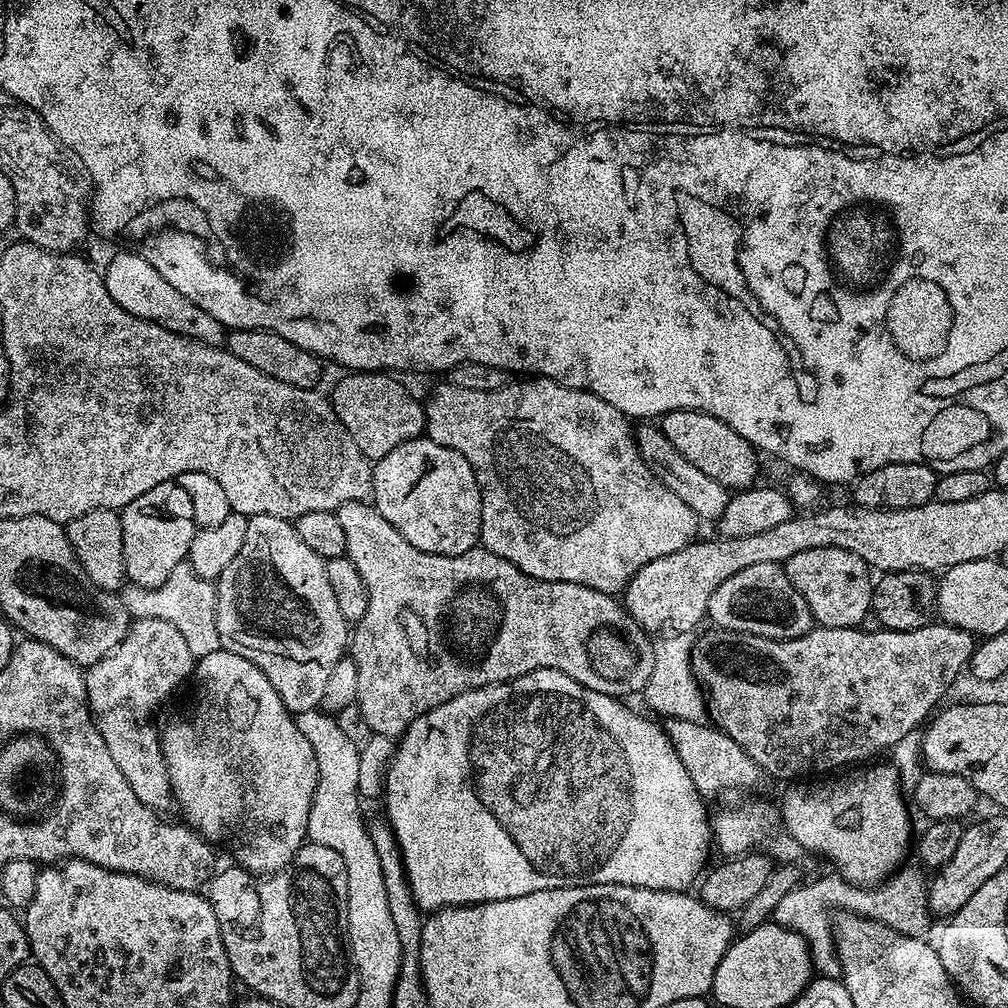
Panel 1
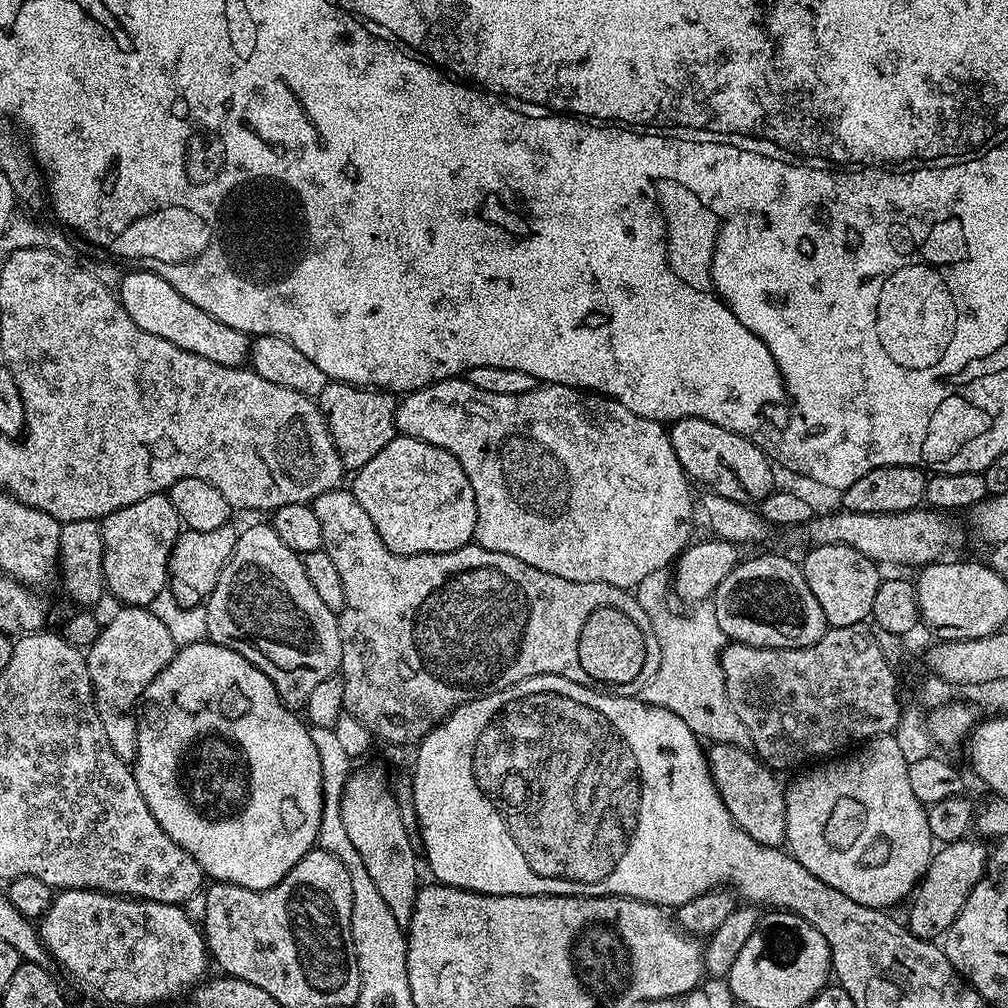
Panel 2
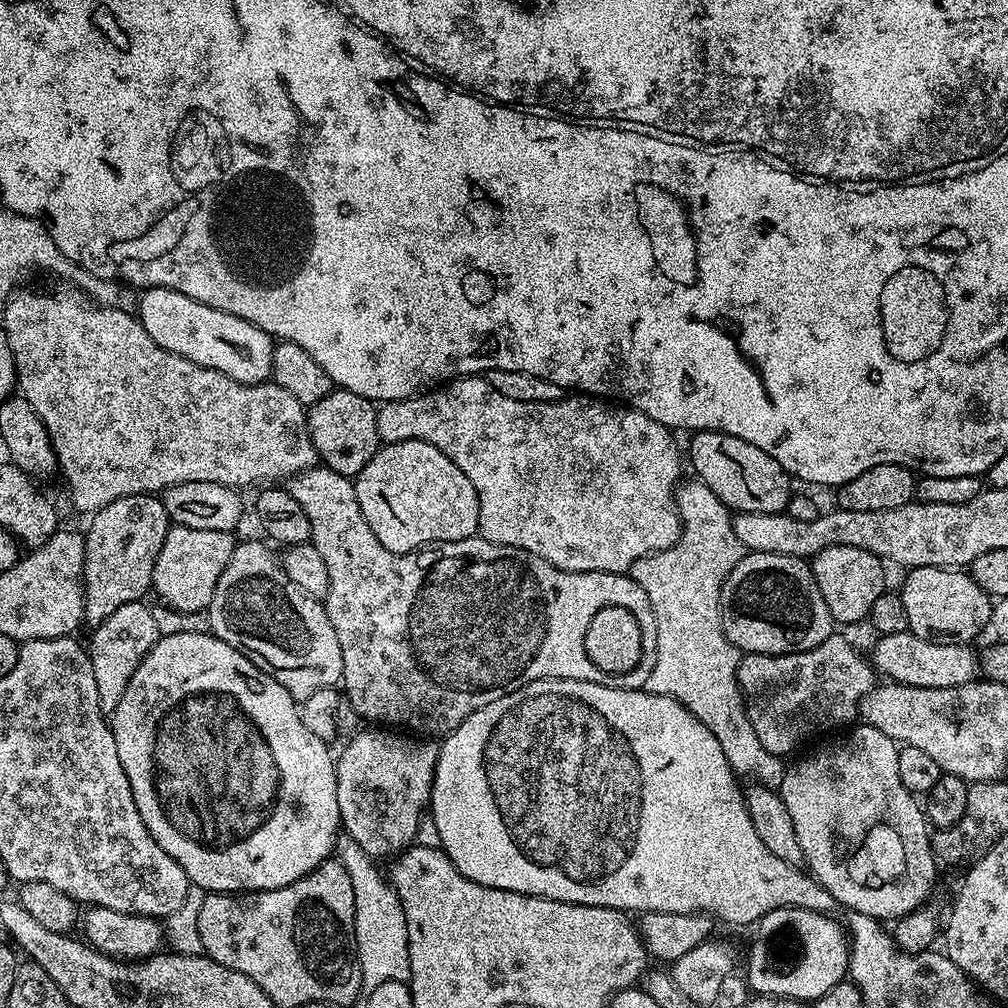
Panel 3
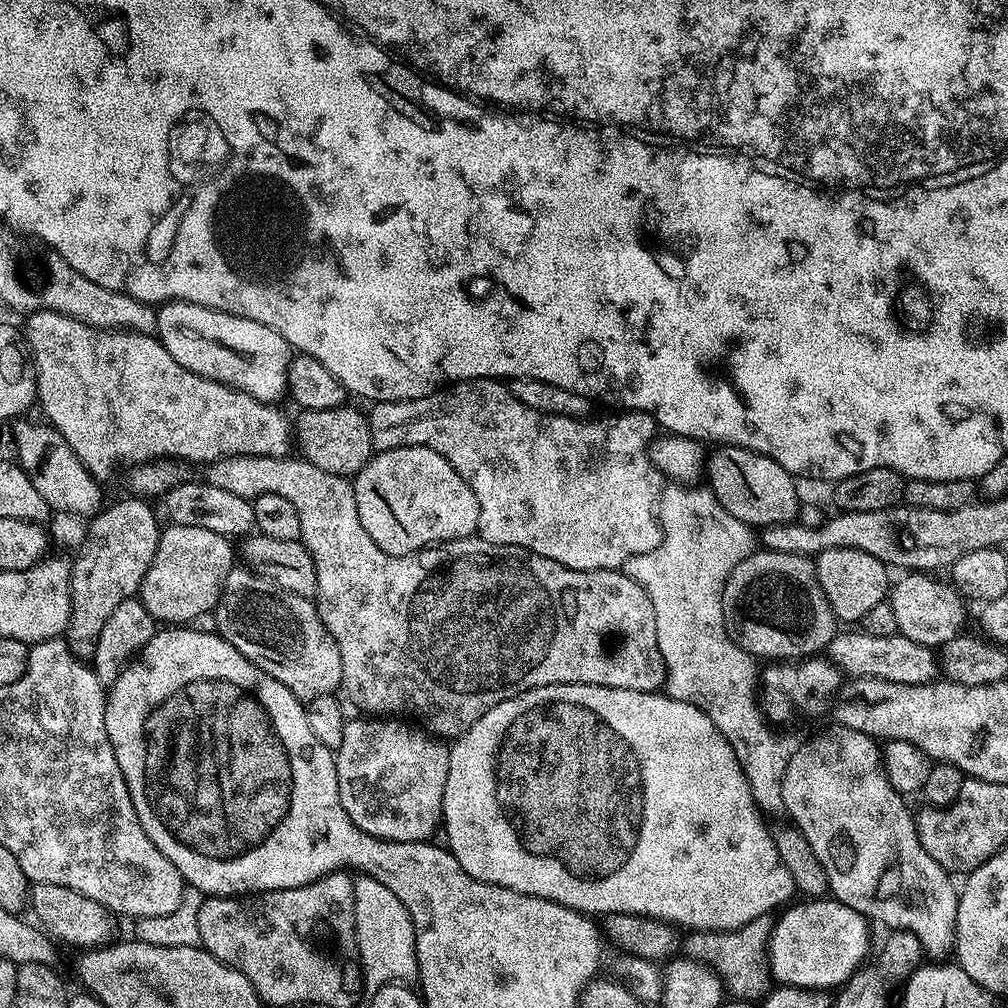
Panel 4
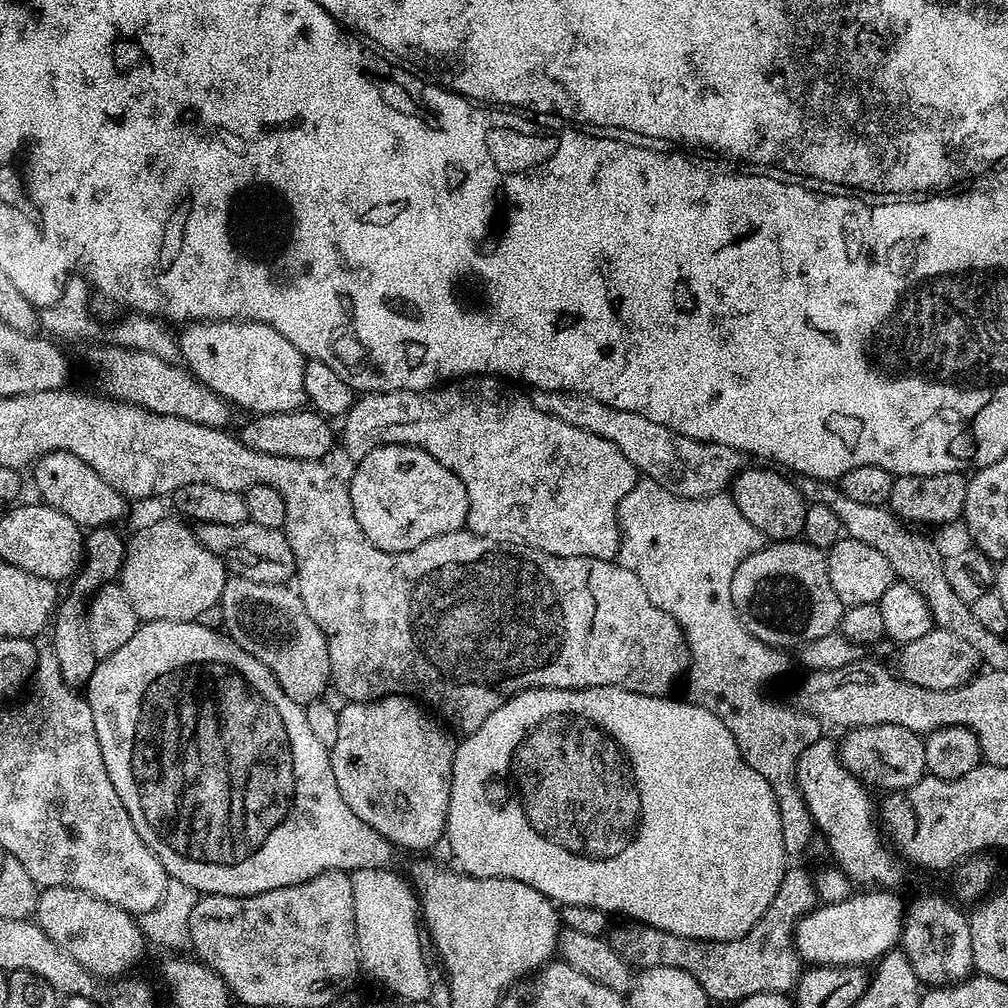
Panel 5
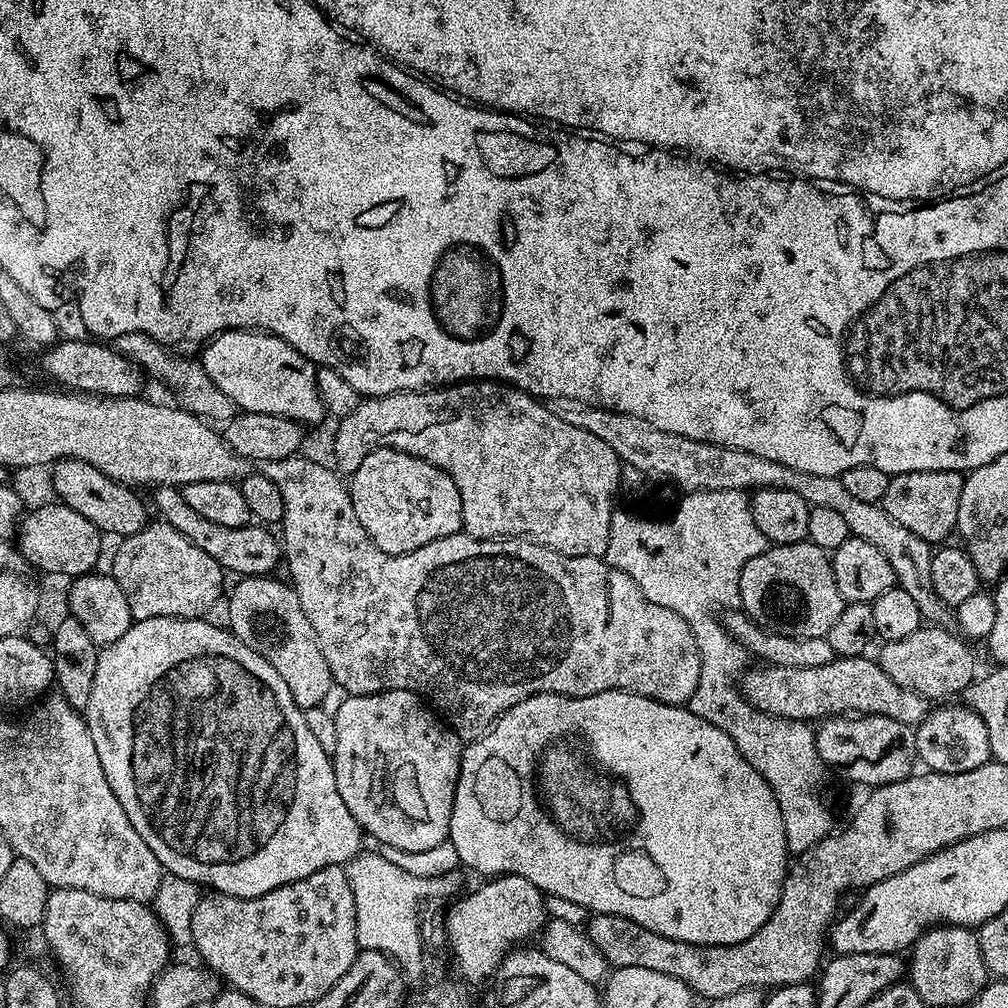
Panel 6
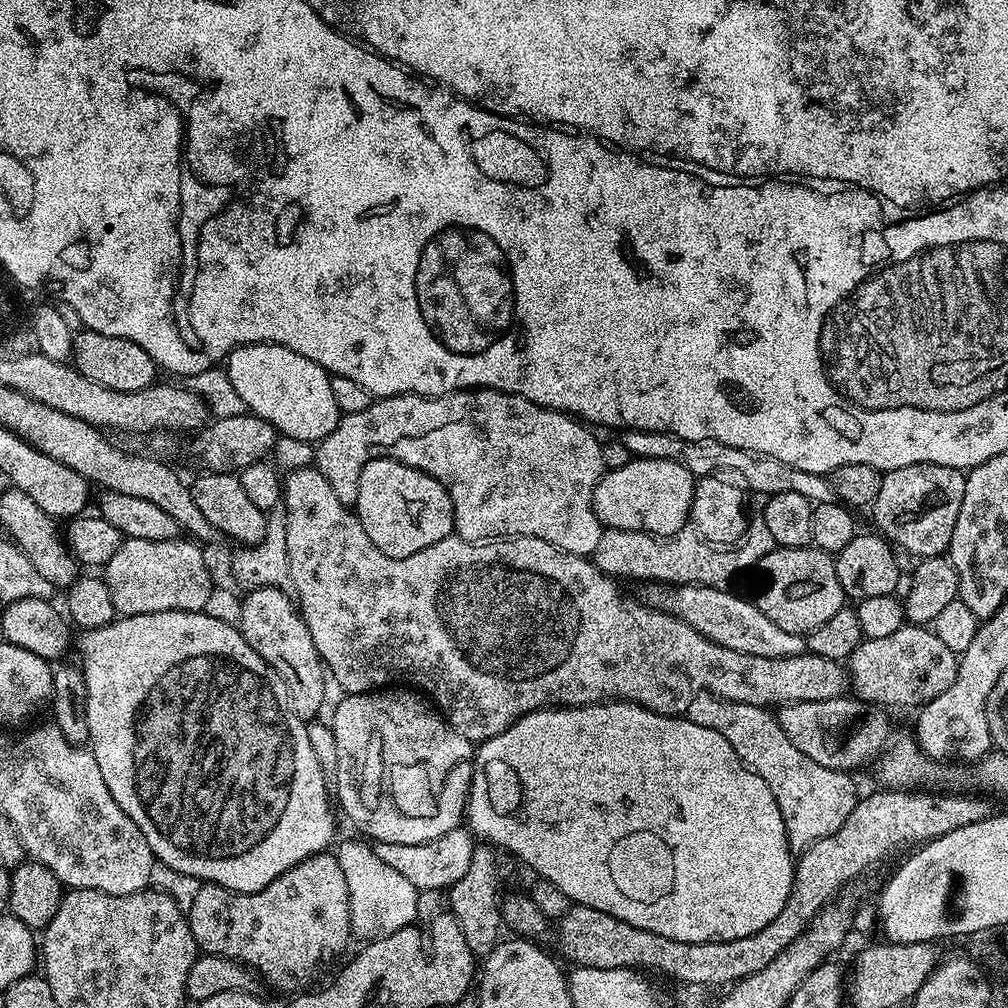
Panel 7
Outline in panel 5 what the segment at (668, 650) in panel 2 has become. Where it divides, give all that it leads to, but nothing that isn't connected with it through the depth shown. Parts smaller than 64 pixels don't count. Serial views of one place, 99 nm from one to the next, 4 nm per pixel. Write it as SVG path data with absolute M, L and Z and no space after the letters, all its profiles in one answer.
M647 478L637 479L634 487L618 502L618 506L616 507L616 521L620 524L618 563L626 570L630 570L630 574L634 574L634 578L638 578L638 582L642 582L642 590L646 590L646 598L650 602L654 602L654 606L658 606L658 610L662 610L670 618L674 618L674 622L682 629L684 638L688 641L690 663L686 673L686 684L688 680L687 699L693 704L710 710L710 714L714 714L714 718L722 721L722 726L726 726L726 730L730 730L730 734L734 734L734 742L738 742L738 750L742 754L745 762L754 770L758 770L758 774L762 774L762 778L766 778L766 782L772 787L772 792L776 796L776 802L778 804L778 814L782 820L782 846L784 847L785 857L792 858L792 856L798 855L799 852L806 851L808 843L811 842L812 836L814 837L814 825L812 817L808 814L808 809L804 807L804 802L800 798L800 793L796 791L794 777L796 774L796 763L802 754L802 750L809 748L815 740L821 739L822 732L820 732L820 728L822 729L822 724L816 717L807 714L788 716L786 709L775 708L770 701L764 700L764 696L760 691L763 690L764 684L770 683L775 676L780 676L787 670L789 653L784 650L773 650L760 640L755 640L744 629L742 622L736 616L736 612L732 608L732 599L730 598L730 582L734 582L734 570L738 570L738 566L742 566L742 562L746 562L746 558L750 558L750 554L754 554L764 548L766 537L762 534L762 530L758 530L758 526L751 524L742 515L736 503L732 500L731 495L717 494L714 496L703 496L702 498L671 496L662 486L658 486L658 482Z

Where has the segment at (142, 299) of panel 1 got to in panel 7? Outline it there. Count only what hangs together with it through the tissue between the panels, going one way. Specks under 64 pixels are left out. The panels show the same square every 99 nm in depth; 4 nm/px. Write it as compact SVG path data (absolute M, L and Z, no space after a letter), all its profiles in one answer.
M242 344L228 355L226 371L245 409L273 424L279 435L319 442L338 426L342 413L334 402L334 390L330 390L332 376L322 365L294 354L286 346Z

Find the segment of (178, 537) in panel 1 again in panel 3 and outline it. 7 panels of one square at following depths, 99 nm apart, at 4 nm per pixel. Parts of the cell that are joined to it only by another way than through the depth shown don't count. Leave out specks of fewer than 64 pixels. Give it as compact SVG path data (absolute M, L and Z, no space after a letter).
M145 494L143 496L123 496L110 506L99 508L97 512L91 513L92 520L84 532L84 545L86 554L84 555L84 624L95 626L118 606L135 604L145 599L144 595L149 595L152 586L152 575L154 574L154 562L158 562L158 550L162 550L162 542L166 542L166 534L170 527L170 521L164 501L159 495Z

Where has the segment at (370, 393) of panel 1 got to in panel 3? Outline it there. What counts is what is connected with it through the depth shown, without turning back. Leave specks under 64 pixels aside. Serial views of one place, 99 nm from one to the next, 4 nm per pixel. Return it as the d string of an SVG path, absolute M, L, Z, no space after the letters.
M336 388L322 402L307 405L308 433L314 446L319 463L338 474L355 478L374 458L376 449L382 441L378 434L376 422L377 405L358 394L348 392L345 388Z

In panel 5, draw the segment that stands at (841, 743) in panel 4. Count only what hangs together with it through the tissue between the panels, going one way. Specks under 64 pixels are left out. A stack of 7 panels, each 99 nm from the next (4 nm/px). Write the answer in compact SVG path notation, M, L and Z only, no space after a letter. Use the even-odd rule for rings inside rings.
M821 738L802 750L796 763L794 783L804 807L812 817L815 831L824 835L824 840L836 859L833 860L835 867L847 875L853 885L868 886L871 885L868 884L871 880L877 880L880 883L877 885L880 886L899 882L902 864L882 839L882 832L874 815L874 800L872 804L868 797L869 789L842 766L840 753L833 741L831 744L827 738ZM920 896L909 908L907 905L902 916L902 950L908 955L914 974L924 986L942 988L959 984L974 972L968 916L960 913L955 908L957 905L949 900L943 900L940 896Z

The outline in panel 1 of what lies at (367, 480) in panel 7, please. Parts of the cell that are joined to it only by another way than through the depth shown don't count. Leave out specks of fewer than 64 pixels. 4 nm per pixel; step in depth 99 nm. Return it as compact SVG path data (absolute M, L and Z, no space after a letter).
M427 438L407 440L402 442L402 446L394 446L394 450L390 450L390 454L386 454L382 459L375 461L372 469L372 495L370 500L376 512L382 514L382 518L386 518L386 522L390 522L390 526L394 526L394 530L398 530L398 534L402 534L402 538L406 538L406 542L410 542L410 546L414 546L418 550L429 552L435 556L461 556L480 544L480 527L482 526L480 487L470 462L466 462L466 458L462 458L462 454L458 454L458 450L450 450L450 446L438 446L438 442Z

